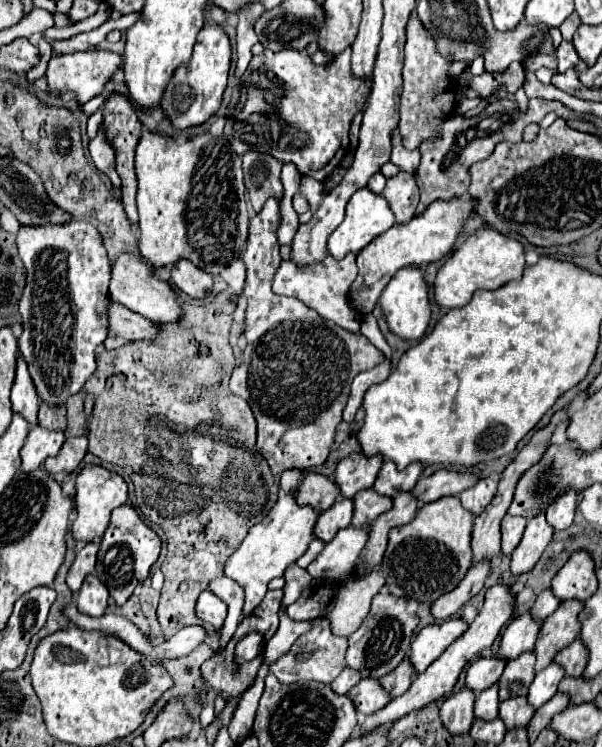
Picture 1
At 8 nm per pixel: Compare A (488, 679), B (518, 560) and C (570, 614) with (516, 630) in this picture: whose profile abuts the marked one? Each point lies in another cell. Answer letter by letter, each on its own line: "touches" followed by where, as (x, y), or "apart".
A: touches (499, 659)
B: apart
C: touches (536, 636)

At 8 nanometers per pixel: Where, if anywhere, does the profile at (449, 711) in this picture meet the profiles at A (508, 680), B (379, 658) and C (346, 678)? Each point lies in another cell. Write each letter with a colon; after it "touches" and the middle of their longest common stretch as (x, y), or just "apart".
A: apart
B: apart
C: apart

